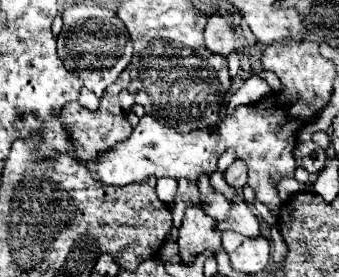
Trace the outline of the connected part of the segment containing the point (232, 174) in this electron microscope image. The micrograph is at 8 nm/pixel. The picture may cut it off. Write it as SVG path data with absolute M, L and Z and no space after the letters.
M235 160L223 176L225 176L227 184L233 186L235 190L241 190L247 184L247 168L245 168L245 164L241 164L241 160Z

